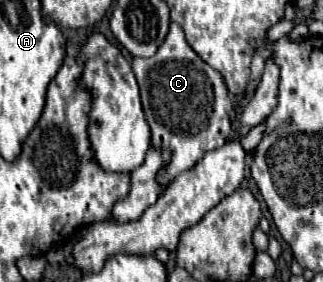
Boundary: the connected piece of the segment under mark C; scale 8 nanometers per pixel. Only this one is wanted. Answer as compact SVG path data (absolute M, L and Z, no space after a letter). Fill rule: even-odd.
M171 23L163 45L153 57L135 57L131 67L141 89L141 103L151 129L151 145L171 151L169 163L165 163L157 175L159 185L165 187L183 171L195 167L207 151L227 143L233 133L229 117L231 97L223 83L223 75L191 49L177 23Z

